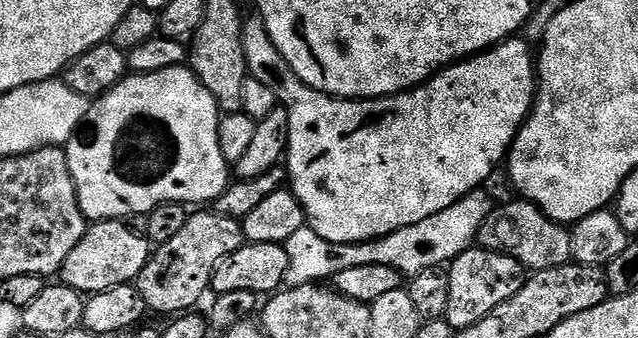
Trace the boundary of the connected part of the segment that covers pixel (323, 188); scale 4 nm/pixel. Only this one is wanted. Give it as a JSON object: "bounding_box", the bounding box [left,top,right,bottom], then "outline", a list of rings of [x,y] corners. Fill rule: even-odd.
{"bounding_box":[242,16,536,244],"outline":[[[260,16],[246,18],[242,23],[242,47],[244,48],[244,60],[249,77],[261,80],[268,84],[272,92],[276,92],[281,109],[288,112],[288,124],[290,125],[290,139],[286,142],[285,169],[288,171],[288,186],[298,197],[298,202],[304,208],[306,220],[316,236],[324,236],[324,240],[332,240],[336,244],[348,244],[349,242],[373,242],[376,238],[383,238],[400,228],[408,228],[408,224],[420,224],[420,220],[428,220],[428,216],[436,216],[436,212],[444,212],[444,208],[452,208],[456,200],[460,200],[465,194],[471,194],[479,189],[490,178],[494,169],[503,165],[504,159],[510,153],[510,146],[514,143],[514,137],[518,135],[518,129],[524,125],[530,115],[536,97],[536,58],[532,53],[531,43],[525,37],[511,36],[505,42],[498,43],[491,50],[484,50],[472,58],[463,58],[445,70],[439,70],[434,77],[421,86],[412,90],[405,90],[402,94],[390,94],[386,98],[333,98],[319,90],[307,90],[306,86],[292,72],[288,60],[280,56],[276,44],[272,44],[272,36],[268,36],[268,28]]]}

